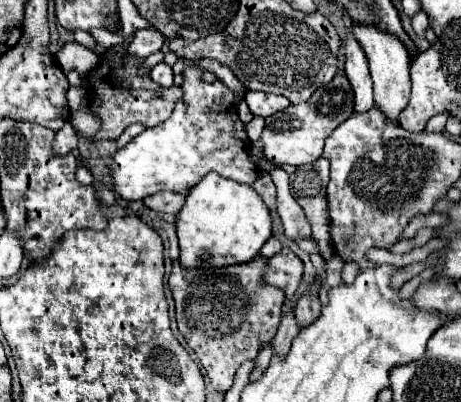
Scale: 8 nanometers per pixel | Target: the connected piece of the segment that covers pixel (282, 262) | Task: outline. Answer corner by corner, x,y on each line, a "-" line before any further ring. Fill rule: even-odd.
282,247
280,253
268,259
262,281
266,285
282,289
286,299
292,299
302,281
302,275
304,275
302,261
288,247

